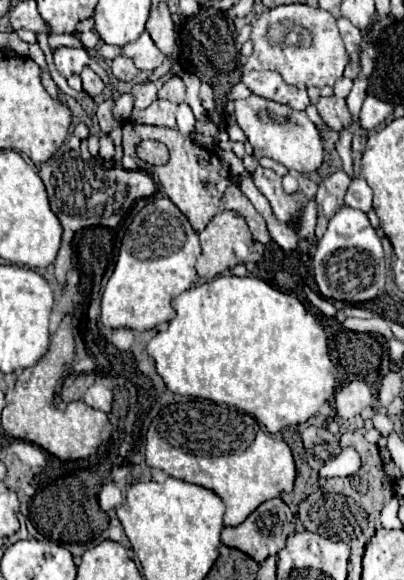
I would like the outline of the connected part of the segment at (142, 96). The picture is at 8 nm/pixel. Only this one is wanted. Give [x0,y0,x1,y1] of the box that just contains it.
[132,76,170,110]

